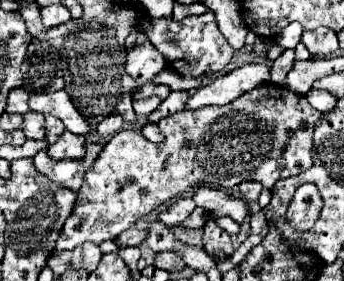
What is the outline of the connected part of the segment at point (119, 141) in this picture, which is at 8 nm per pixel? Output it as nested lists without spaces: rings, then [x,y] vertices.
[[[263,84],[255,90],[243,94],[239,100],[227,106],[205,106],[201,110],[181,110],[159,122],[161,132],[165,134],[163,144],[151,144],[139,130],[125,128],[115,134],[99,154],[99,158],[85,172],[83,184],[71,216],[67,218],[63,232],[57,240],[53,254],[61,250],[71,250],[85,240],[101,244],[113,240],[123,230],[131,228],[139,218],[147,216],[159,204],[179,198],[195,186],[219,186],[235,188],[245,180],[261,182],[263,188],[273,188],[277,180],[297,176],[311,168],[311,148],[313,148],[313,128],[321,118],[321,112],[315,110],[305,96],[287,90],[277,84]]]

